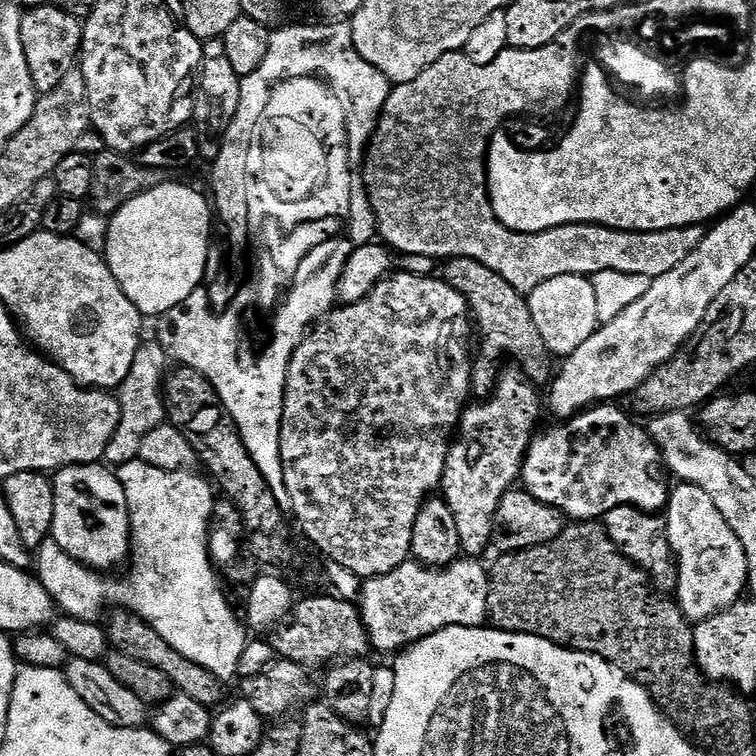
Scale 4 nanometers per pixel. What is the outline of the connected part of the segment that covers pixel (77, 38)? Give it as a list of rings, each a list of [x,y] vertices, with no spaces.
[[[45,2],[40,8],[29,8],[20,17],[22,50],[26,54],[26,66],[30,66],[30,78],[34,78],[37,93],[52,92],[70,70],[77,67],[80,48],[84,44],[84,25],[78,18],[58,10],[55,3]]]

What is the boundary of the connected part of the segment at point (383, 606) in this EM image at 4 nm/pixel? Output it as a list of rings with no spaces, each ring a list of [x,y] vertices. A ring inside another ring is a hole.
[[[461,558],[445,568],[426,568],[422,564],[409,562],[390,570],[390,574],[365,579],[358,607],[364,629],[368,632],[369,645],[375,651],[377,648],[380,652],[396,654],[443,628],[481,627],[488,620],[488,572],[480,563],[476,558]]]

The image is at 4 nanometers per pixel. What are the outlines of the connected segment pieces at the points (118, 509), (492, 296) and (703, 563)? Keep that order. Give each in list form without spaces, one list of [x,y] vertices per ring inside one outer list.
[[[103,463],[59,469],[52,480],[54,526],[51,539],[88,569],[106,570],[129,559],[132,523],[122,482]]]
[[[457,256],[445,259],[442,264],[442,278],[446,281],[450,286],[454,286],[454,290],[458,290],[458,294],[462,294],[462,298],[466,298],[466,302],[468,303],[468,310],[471,316],[471,319],[474,321],[475,331],[480,332],[480,356],[475,357],[473,366],[472,366],[472,390],[473,393],[479,394],[480,391],[485,388],[485,390],[491,389],[493,385],[495,385],[498,376],[498,367],[496,368],[496,363],[499,362],[503,356],[509,356],[511,363],[515,365],[515,367],[521,368],[525,374],[527,374],[529,380],[532,381],[533,384],[537,386],[547,385],[549,381],[553,379],[554,376],[554,364],[552,368],[552,363],[554,363],[554,357],[551,352],[548,351],[548,347],[546,346],[546,342],[542,338],[542,334],[538,331],[538,325],[534,323],[534,314],[530,314],[530,306],[528,305],[528,297],[523,292],[519,292],[518,290],[514,290],[514,286],[510,286],[510,282],[506,282],[506,278],[502,278],[502,274],[494,274],[494,270],[490,270],[490,266],[482,266],[482,262],[474,262],[474,258],[458,258]]]
[[[677,483],[668,493],[666,523],[668,541],[678,566],[674,599],[689,622],[710,618],[745,595],[748,588],[746,550],[706,490],[697,484]]]

